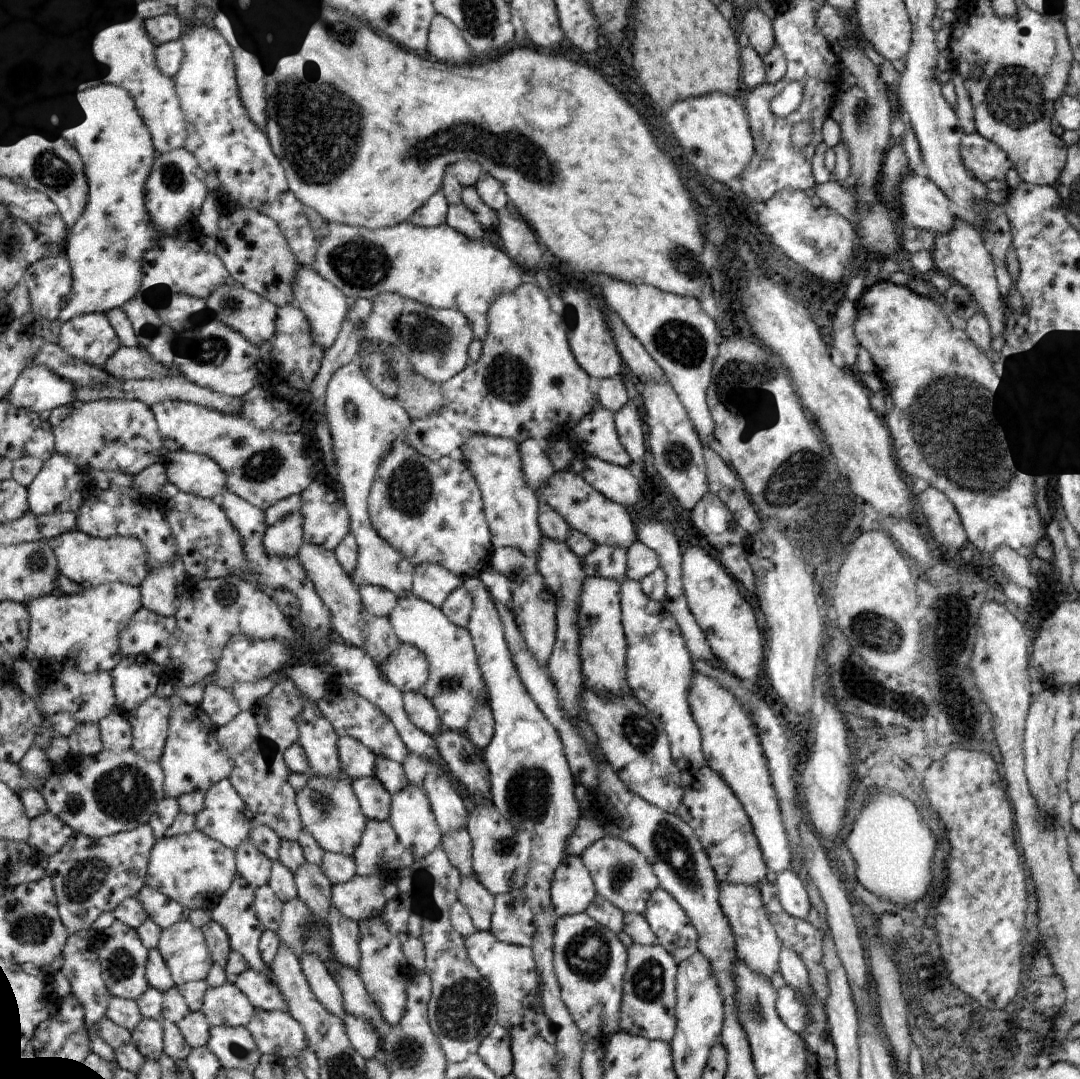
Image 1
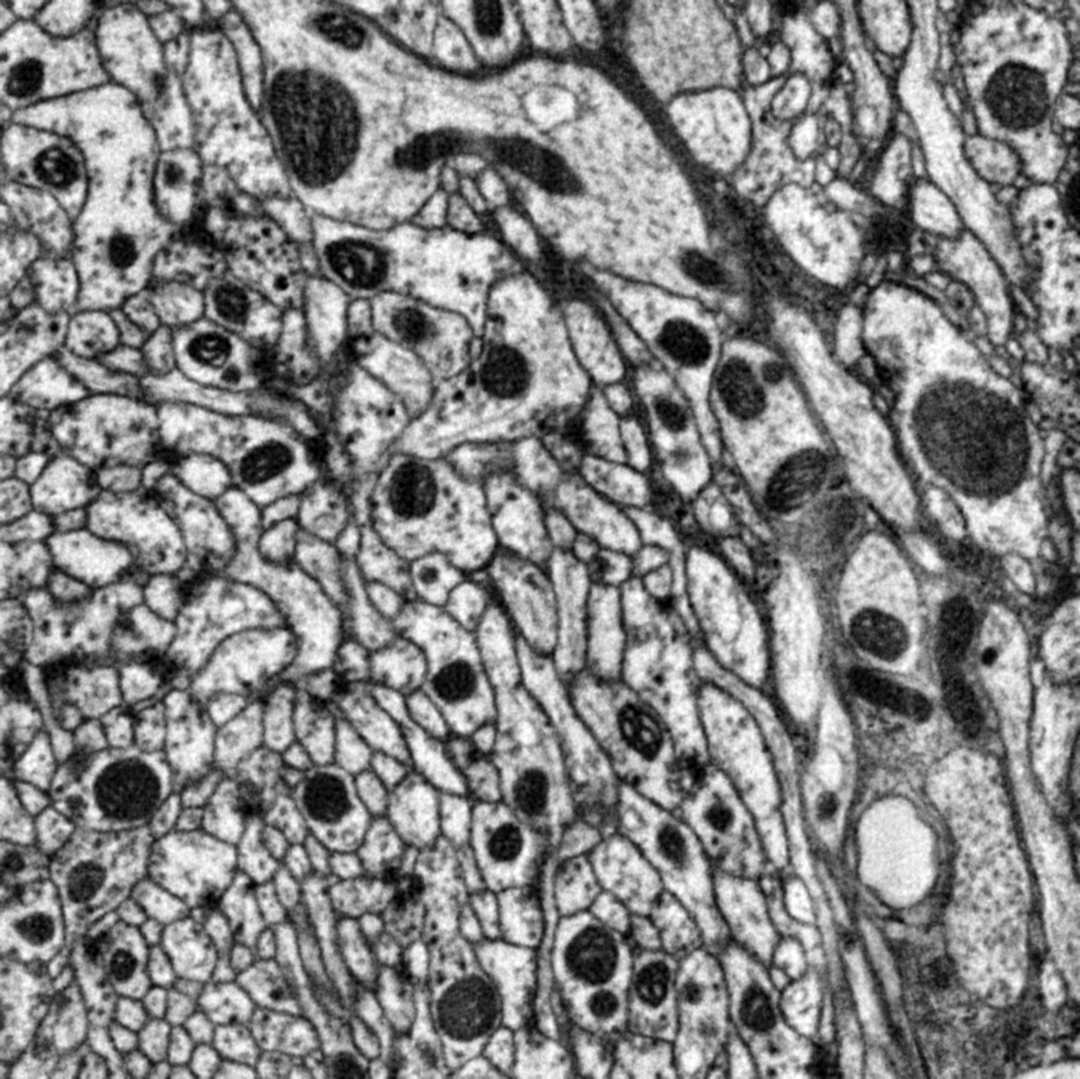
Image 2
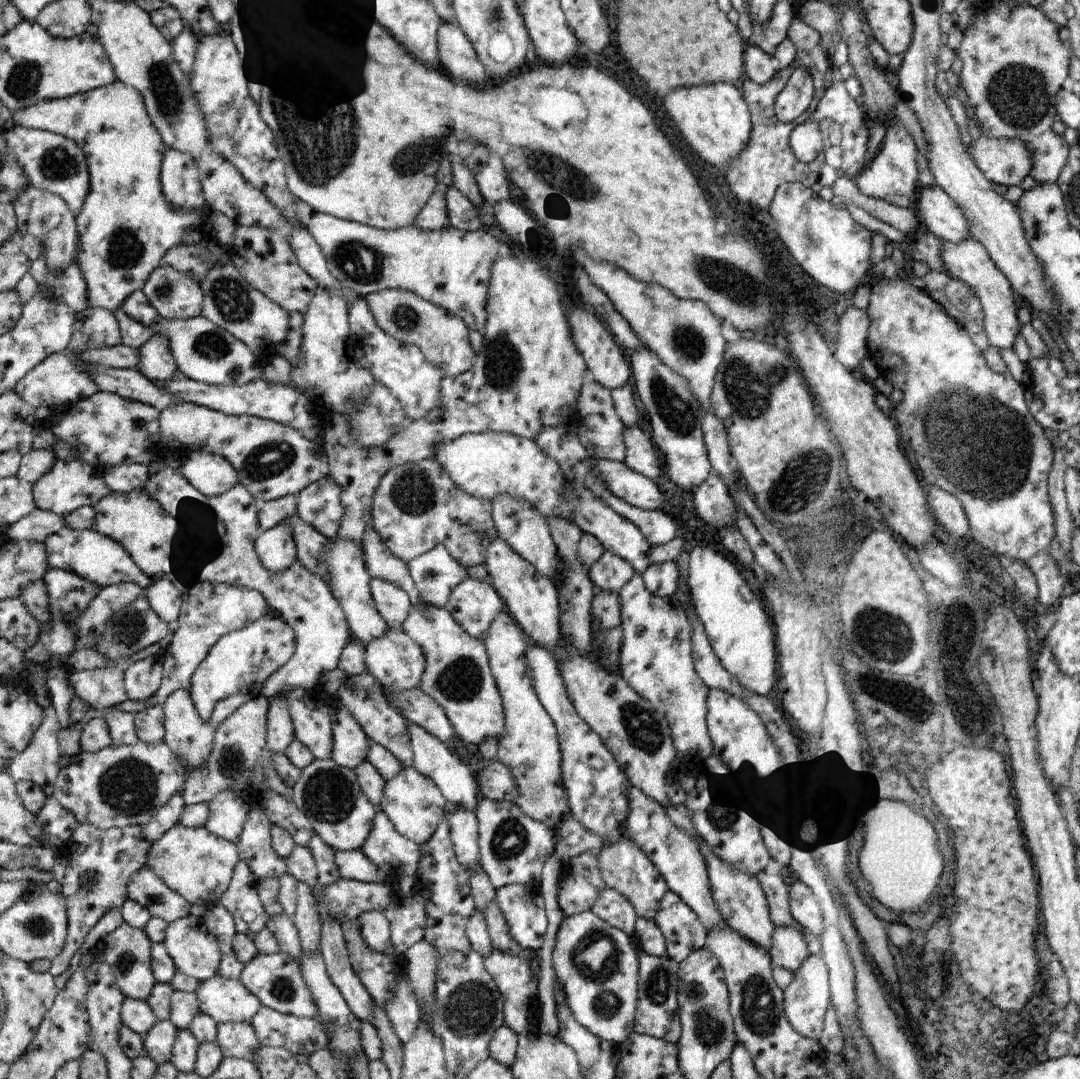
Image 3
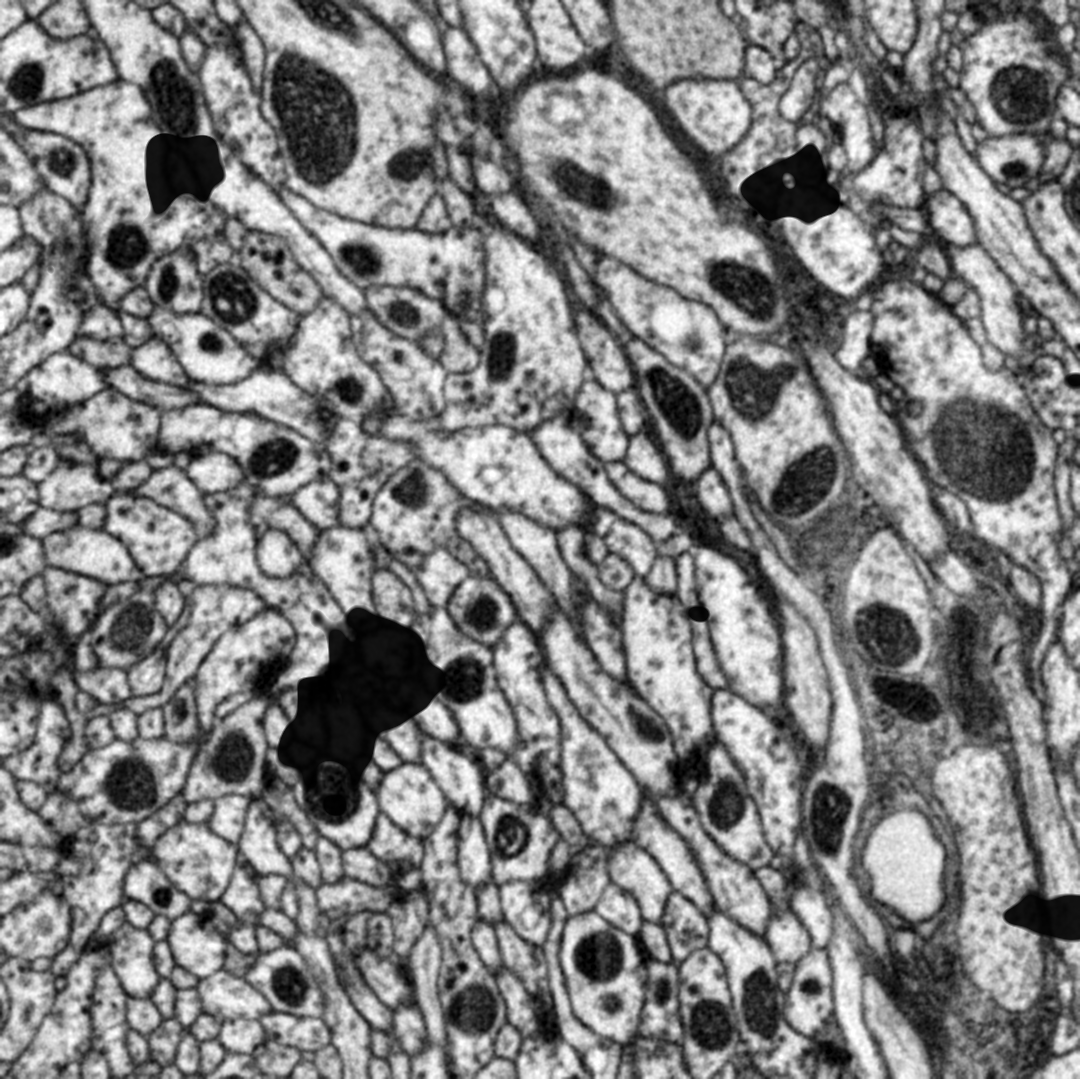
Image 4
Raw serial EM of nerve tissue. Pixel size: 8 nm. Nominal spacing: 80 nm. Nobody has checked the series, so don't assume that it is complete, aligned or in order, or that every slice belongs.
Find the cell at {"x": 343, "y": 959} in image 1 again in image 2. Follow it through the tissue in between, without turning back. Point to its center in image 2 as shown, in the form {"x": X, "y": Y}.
{"x": 352, "y": 943}

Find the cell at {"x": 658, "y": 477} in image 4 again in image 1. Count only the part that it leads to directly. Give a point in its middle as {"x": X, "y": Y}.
{"x": 629, "y": 428}

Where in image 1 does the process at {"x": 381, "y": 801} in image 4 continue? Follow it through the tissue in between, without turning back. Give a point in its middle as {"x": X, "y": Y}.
{"x": 413, "y": 818}

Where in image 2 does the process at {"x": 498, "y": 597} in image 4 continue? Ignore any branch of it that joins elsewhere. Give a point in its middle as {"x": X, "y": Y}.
{"x": 467, "y": 602}

